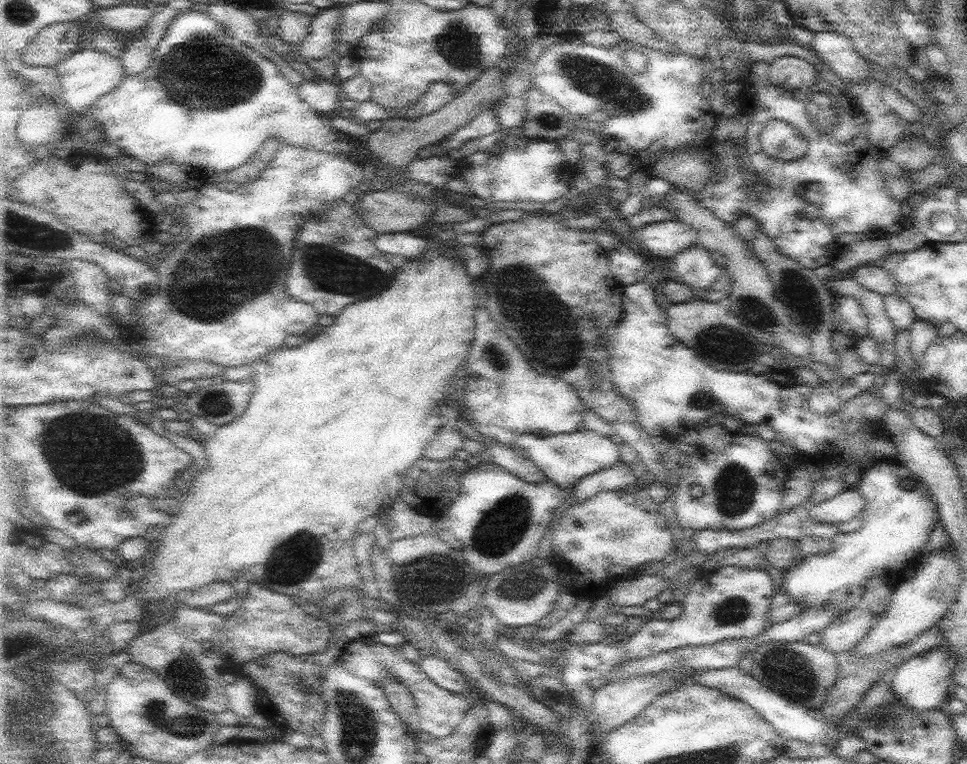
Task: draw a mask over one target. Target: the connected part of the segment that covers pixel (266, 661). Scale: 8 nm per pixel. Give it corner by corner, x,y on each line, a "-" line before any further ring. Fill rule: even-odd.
352,631
332,638
324,652
293,655
278,651
245,662
241,666
242,674
249,676
258,690
257,712
265,714
281,733
291,728
312,738
322,736
325,725
322,679
326,669
350,641
351,634

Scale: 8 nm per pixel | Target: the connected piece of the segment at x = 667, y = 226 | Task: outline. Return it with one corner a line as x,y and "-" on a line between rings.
682,221
651,223
636,230
635,242
648,249
653,257
674,257
697,244
697,230

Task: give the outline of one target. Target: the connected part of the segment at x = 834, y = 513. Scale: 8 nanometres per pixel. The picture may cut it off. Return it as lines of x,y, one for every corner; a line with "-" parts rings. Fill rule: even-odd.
850,487
830,500
810,505
809,515
816,522
840,524
853,520
863,511
867,500
856,487

